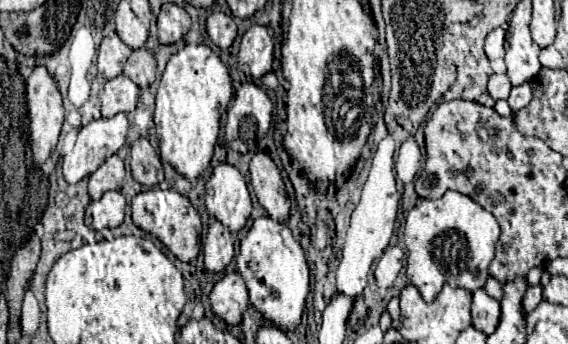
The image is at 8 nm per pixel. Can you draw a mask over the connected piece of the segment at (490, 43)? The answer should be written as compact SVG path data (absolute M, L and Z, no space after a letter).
M500 26L500 28L492 30L492 32L486 36L484 48L486 48L486 56L488 56L490 60L498 60L498 58L504 56L504 32L506 32L506 30Z

